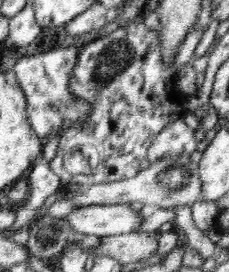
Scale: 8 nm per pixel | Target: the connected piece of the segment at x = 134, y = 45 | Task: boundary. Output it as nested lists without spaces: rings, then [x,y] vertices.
[[[142,22],[119,27],[82,47],[69,78],[69,89],[73,96],[89,102],[91,111],[87,121],[70,125],[58,134],[57,155],[49,162],[52,172],[57,174],[63,183],[81,184],[84,190],[93,184],[111,183],[138,175],[141,171],[140,162],[147,158],[147,150],[156,134],[168,124],[183,118],[189,111],[186,108],[188,98],[178,87],[178,72],[194,57],[194,50],[201,38],[202,31],[188,31],[177,46],[171,65],[164,65],[162,61],[160,31],[148,29]]]

